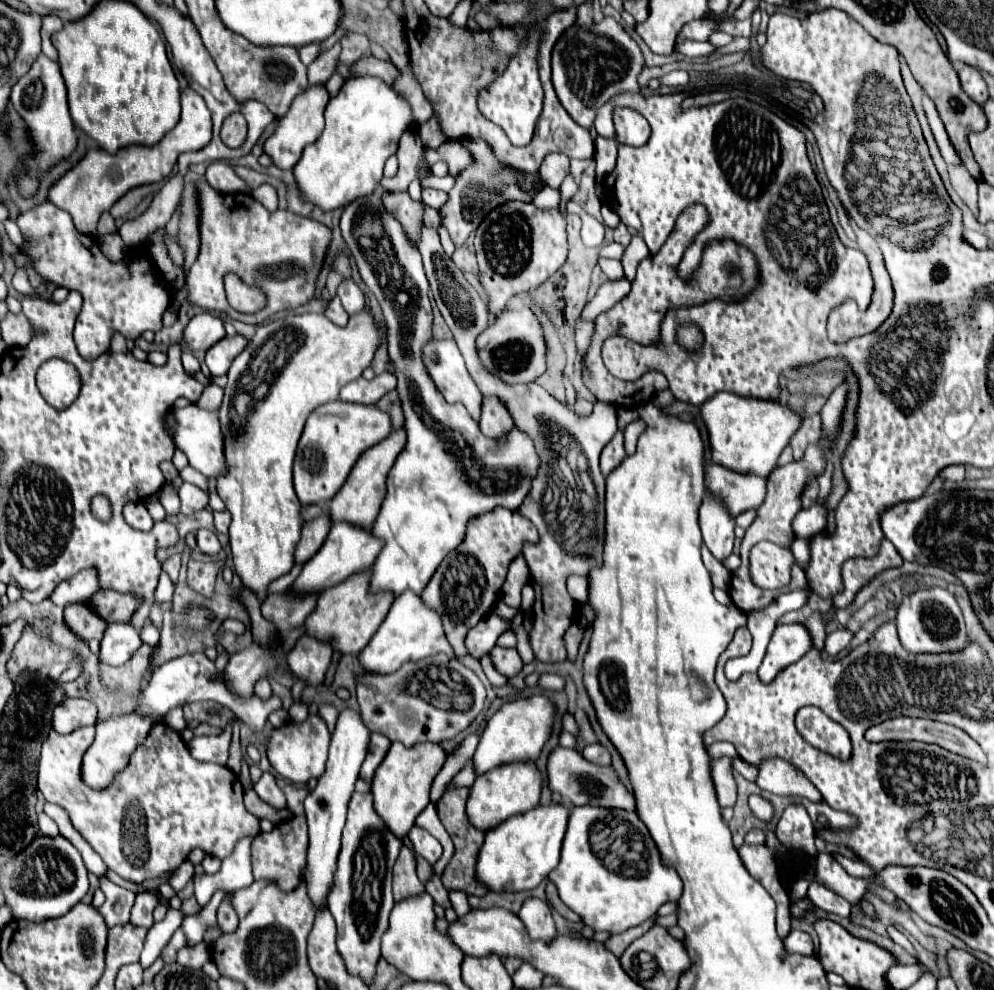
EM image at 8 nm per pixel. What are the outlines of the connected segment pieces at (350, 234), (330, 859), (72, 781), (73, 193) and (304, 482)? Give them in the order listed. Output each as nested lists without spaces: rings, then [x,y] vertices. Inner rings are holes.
[[[370,194],[370,198],[356,198],[354,202],[350,202],[350,206],[346,206],[342,212],[340,230],[350,246],[362,280],[378,298],[388,326],[388,356],[398,382],[396,392],[402,404],[406,430],[406,448],[400,452],[396,464],[388,474],[386,498],[370,530],[374,538],[384,542],[376,562],[372,564],[370,592],[392,592],[394,596],[398,596],[404,590],[412,590],[420,596],[444,556],[462,542],[468,518],[490,512],[494,506],[516,510],[522,504],[522,498],[530,490],[530,480],[534,478],[538,468],[538,454],[534,452],[532,440],[526,434],[520,434],[518,428],[514,428],[506,438],[500,440],[484,438],[478,424],[470,418],[462,404],[448,404],[440,396],[422,362],[422,346],[426,346],[434,338],[434,312],[428,298],[428,280],[424,274],[422,256],[414,246],[410,246],[410,242],[406,242],[406,234],[402,234],[398,220],[386,214],[380,202],[380,194]],[[456,432],[464,440],[456,440]],[[418,478],[424,480],[422,486]]]
[[[354,710],[340,712],[336,730],[332,734],[332,742],[330,742],[330,756],[326,762],[326,770],[318,778],[318,786],[308,794],[304,802],[308,832],[310,832],[306,880],[308,880],[308,894],[316,902],[316,908],[326,904],[326,890],[330,888],[330,878],[334,874],[334,866],[336,866],[336,858],[340,850],[340,836],[346,822],[346,808],[354,792],[354,782],[358,780],[358,770],[366,758],[368,736],[370,736],[370,730],[366,730],[360,714],[356,714]]]
[[[154,724],[146,742],[132,754],[130,766],[118,774],[110,790],[90,790],[80,780],[82,754],[94,740],[94,726],[78,728],[66,736],[50,732],[42,744],[42,756],[38,762],[38,790],[48,802],[54,802],[68,810],[76,830],[88,840],[88,844],[102,856],[104,864],[124,880],[142,884],[148,878],[158,878],[168,870],[176,870],[190,850],[200,848],[220,860],[234,852],[238,840],[260,834],[260,820],[244,806],[244,788],[238,776],[220,764],[202,764],[190,756],[184,740],[168,724]]]
[[[192,88],[182,90],[182,114],[180,122],[154,146],[128,146],[118,150],[118,154],[108,154],[104,150],[90,150],[78,166],[74,166],[62,180],[58,180],[50,190],[50,202],[54,202],[58,208],[66,210],[78,230],[84,234],[96,236],[96,224],[102,212],[110,210],[110,206],[130,188],[136,188],[140,184],[154,184],[162,182],[176,164],[176,158],[186,150],[202,150],[212,138],[212,120],[210,110],[206,108],[206,102],[200,94],[196,94]]]
[[[342,400],[318,406],[306,420],[293,463],[294,490],[300,504],[324,504],[334,498],[360,454],[370,446],[382,442],[388,434],[390,418],[388,414],[378,412],[374,406],[350,404]]]

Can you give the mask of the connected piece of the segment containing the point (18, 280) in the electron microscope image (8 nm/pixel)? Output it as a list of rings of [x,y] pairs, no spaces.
[[[18,268],[12,279],[12,286],[21,294],[30,295],[36,293],[42,295],[46,291],[46,283],[42,283],[37,288],[29,284],[28,275],[25,268]]]

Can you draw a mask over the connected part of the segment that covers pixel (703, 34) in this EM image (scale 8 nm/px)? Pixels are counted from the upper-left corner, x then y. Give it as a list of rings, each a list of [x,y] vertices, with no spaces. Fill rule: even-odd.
[[[708,20],[688,22],[688,24],[684,24],[684,28],[680,30],[680,34],[678,34],[678,38],[676,38],[676,46],[682,44],[682,42],[686,42],[686,40],[708,40],[708,36],[710,36],[714,30],[720,30],[718,24],[708,22]]]

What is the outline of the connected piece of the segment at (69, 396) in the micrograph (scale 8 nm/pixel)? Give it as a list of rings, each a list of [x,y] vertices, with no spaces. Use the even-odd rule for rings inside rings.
[[[48,360],[38,370],[38,390],[44,396],[44,400],[54,406],[56,410],[62,410],[74,402],[80,390],[80,378],[74,366],[62,360]]]

